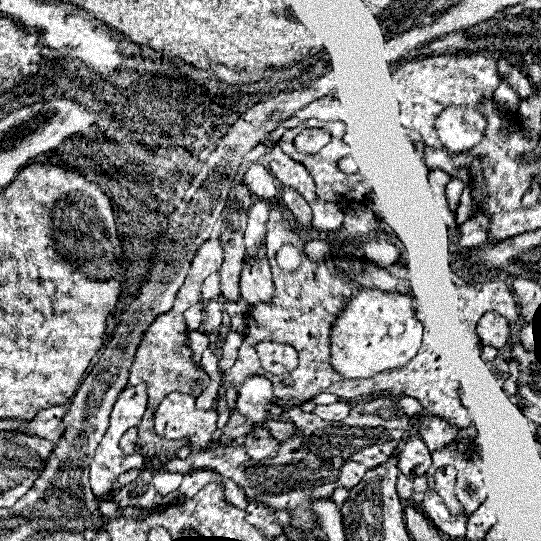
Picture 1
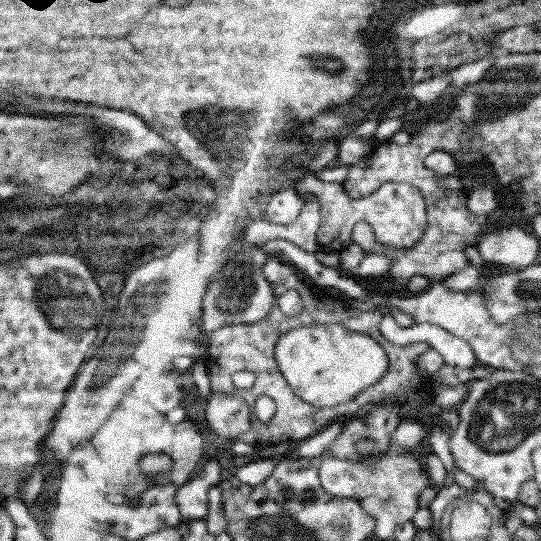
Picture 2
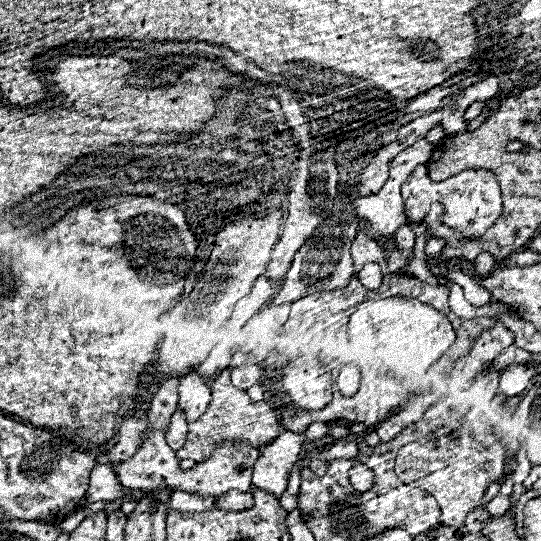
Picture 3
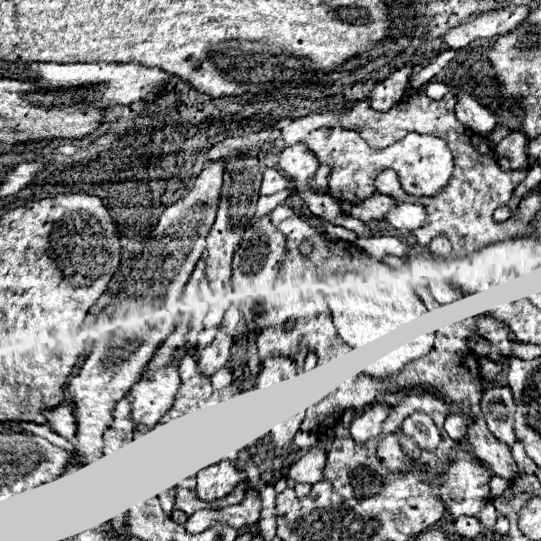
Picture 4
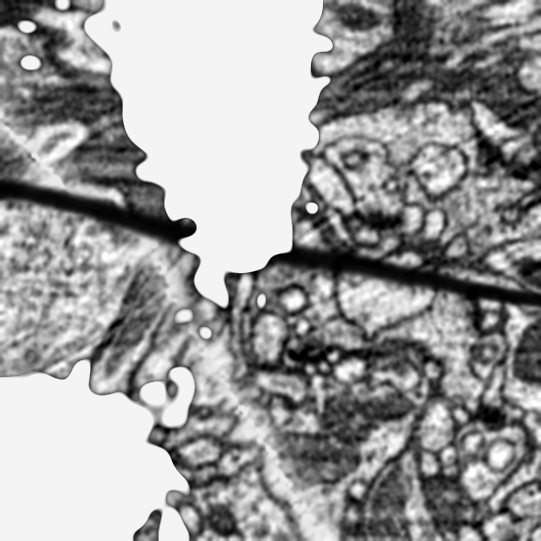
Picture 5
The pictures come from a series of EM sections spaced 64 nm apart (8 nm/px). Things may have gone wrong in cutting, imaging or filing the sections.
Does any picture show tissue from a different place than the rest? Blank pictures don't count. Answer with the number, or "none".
none

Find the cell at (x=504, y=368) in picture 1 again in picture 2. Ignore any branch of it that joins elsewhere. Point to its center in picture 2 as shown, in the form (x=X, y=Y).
(x=444, y=427)

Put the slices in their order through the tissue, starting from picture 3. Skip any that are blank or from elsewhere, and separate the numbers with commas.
3, 2, 4, 5, 1

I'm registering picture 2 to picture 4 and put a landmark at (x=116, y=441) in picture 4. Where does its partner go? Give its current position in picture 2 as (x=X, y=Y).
(x=78, y=503)

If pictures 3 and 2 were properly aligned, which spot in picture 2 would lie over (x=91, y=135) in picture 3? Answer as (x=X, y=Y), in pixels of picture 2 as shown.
(x=2, y=199)

